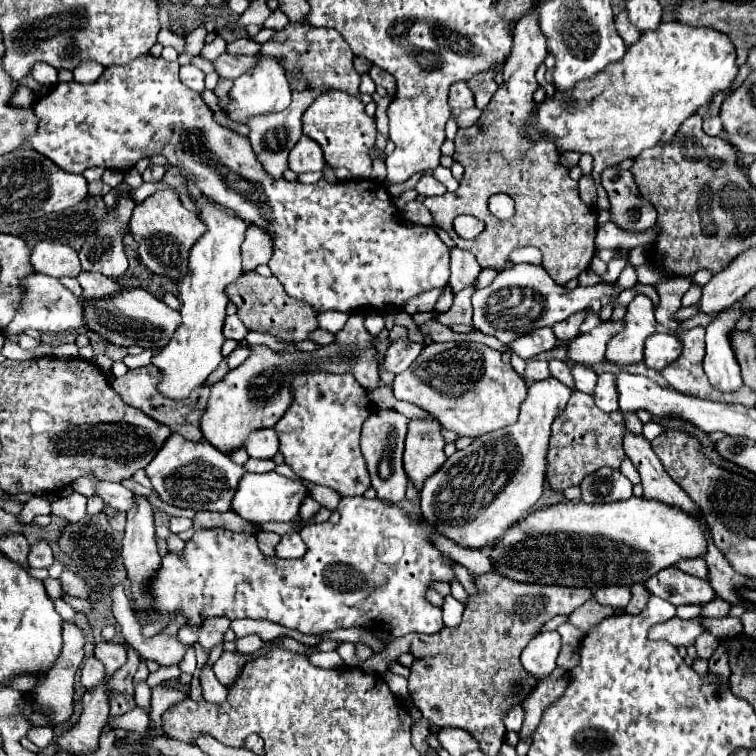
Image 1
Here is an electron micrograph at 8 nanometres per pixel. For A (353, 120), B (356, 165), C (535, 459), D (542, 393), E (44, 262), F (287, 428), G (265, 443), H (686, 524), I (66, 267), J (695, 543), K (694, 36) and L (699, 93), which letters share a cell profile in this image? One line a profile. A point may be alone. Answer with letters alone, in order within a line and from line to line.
A B
C D
E I
F
G
H J
K L

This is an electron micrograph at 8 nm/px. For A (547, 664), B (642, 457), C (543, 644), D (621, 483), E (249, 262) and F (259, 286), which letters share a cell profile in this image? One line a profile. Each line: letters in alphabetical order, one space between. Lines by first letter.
A C
B
D
E
F

